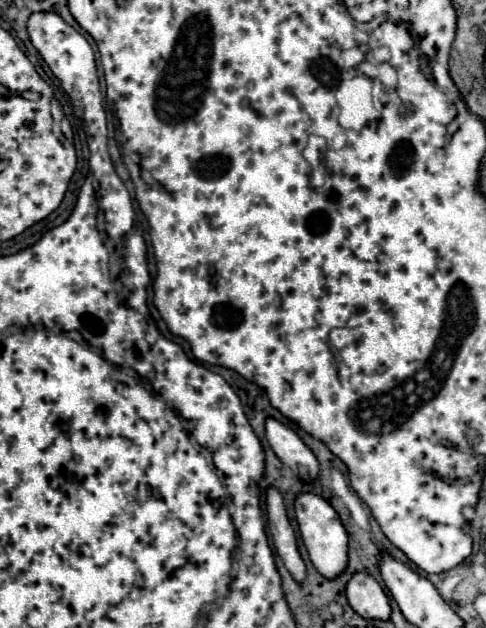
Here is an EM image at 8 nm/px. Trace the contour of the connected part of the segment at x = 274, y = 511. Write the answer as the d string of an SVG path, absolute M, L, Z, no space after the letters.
M276 487L266 489L266 511L268 511L268 529L274 539L274 547L278 555L282 557L286 569L292 573L292 577L300 583L306 577L304 561L296 549L296 537L294 529L286 517L282 493Z

